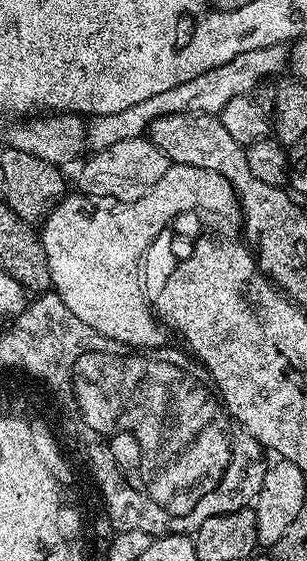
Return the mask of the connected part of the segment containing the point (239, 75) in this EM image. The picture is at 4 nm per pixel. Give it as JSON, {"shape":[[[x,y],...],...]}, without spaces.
{"shape":[[[285,43],[240,53],[240,57],[232,57],[232,61],[216,69],[208,69],[208,73],[200,73],[200,77],[192,77],[192,81],[184,81],[184,85],[176,85],[176,89],[168,89],[165,93],[160,93],[148,101],[140,101],[140,105],[132,105],[132,109],[124,109],[124,113],[91,118],[88,123],[89,146],[101,149],[116,145],[116,141],[128,141],[145,136],[150,123],[156,121],[161,115],[184,113],[185,115],[221,116],[222,110],[228,105],[228,101],[232,101],[232,97],[250,95],[260,80],[281,76],[287,67],[288,47]]]}

